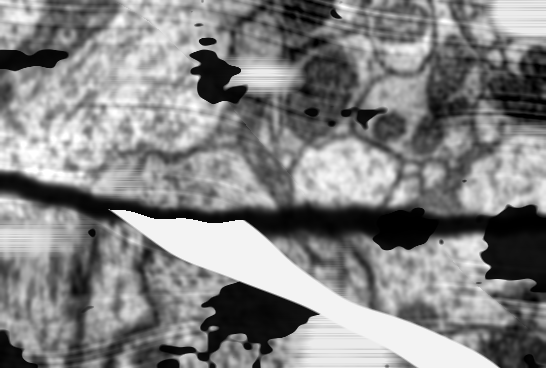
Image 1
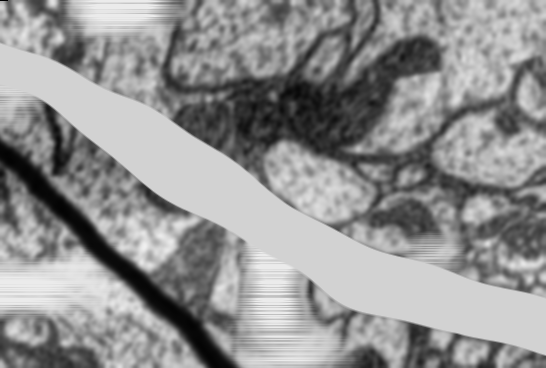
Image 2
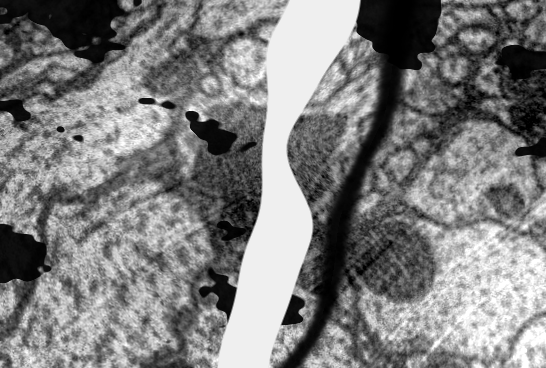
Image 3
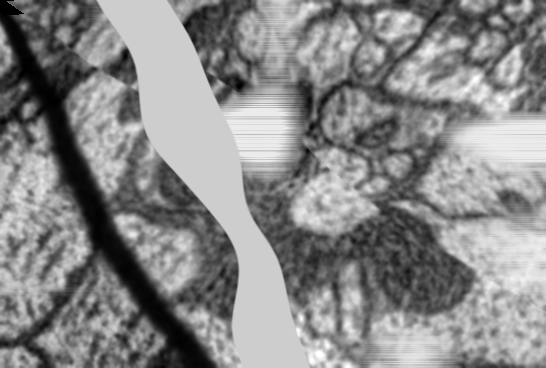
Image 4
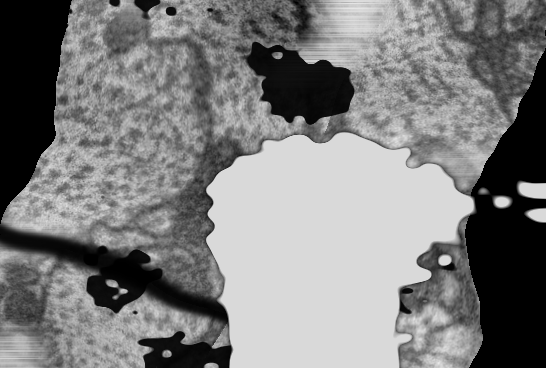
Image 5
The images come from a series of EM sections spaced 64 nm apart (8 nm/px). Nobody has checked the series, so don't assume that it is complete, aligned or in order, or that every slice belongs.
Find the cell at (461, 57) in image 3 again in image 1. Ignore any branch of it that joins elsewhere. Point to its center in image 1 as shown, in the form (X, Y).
(482, 32)

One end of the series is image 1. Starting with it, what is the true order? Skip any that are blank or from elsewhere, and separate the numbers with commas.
1, 2, 5, 4, 3

